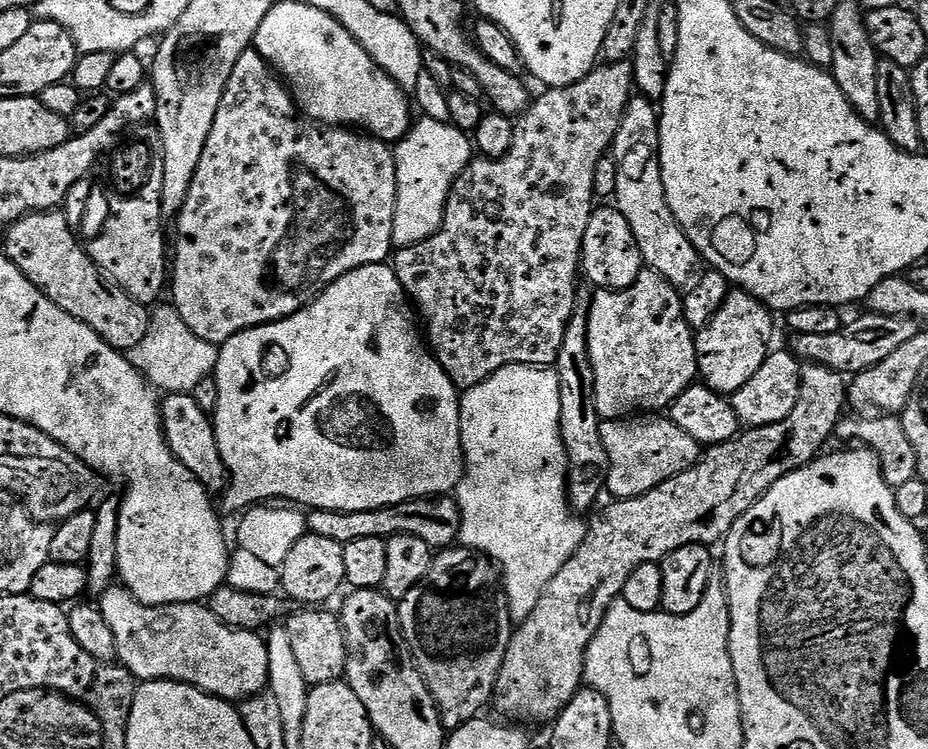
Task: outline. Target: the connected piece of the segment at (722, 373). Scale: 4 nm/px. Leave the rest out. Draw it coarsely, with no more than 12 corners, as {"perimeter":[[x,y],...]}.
{"perimeter":[[733,291],[696,332],[699,379],[725,398],[774,351],[777,317]]}

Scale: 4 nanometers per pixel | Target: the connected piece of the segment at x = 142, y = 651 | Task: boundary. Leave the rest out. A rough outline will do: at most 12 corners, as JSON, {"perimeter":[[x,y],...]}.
{"perimeter":[[98,603],[137,681],[229,702],[269,687],[260,632],[207,603]]}

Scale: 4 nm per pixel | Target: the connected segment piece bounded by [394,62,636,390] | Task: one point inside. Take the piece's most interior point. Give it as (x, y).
(497, 282)

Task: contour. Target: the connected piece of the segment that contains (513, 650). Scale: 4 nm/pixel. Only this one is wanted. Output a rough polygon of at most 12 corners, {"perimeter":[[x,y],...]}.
{"perimeter":[[805,363],[782,422],[617,499],[512,633],[506,715],[559,716],[630,574],[719,545],[845,415]]}

